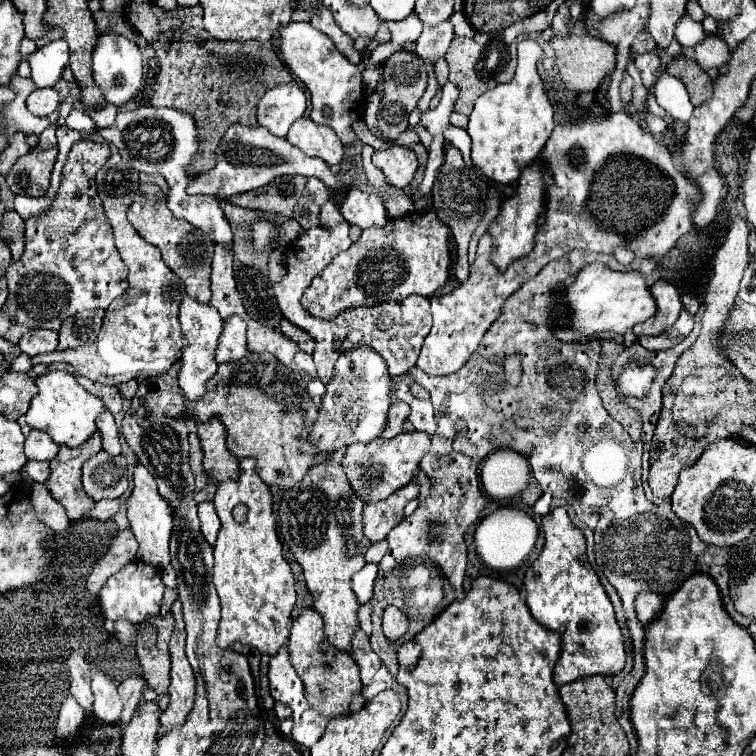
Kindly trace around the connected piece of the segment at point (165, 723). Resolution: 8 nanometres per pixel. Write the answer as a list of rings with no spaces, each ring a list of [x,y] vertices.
[[[177,599],[171,607],[175,617],[175,629],[169,641],[171,655],[171,685],[169,685],[169,707],[161,713],[161,733],[171,731],[187,719],[187,713],[193,707],[195,695],[195,675],[185,655],[185,625],[183,625],[183,607]]]

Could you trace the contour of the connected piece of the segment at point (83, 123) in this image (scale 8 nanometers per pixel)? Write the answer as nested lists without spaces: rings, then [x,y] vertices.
[[[73,109],[71,111],[71,115],[67,117],[67,125],[73,127],[73,129],[79,129],[79,131],[85,131],[85,133],[89,133],[91,129],[95,129],[91,125],[91,121],[89,121],[89,115],[85,111],[81,111],[81,109]]]

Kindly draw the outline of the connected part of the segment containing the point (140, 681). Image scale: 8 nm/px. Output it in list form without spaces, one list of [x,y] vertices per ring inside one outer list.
[[[129,677],[129,679],[125,679],[125,681],[119,685],[119,695],[121,695],[121,699],[123,699],[123,713],[121,713],[119,723],[123,723],[123,725],[129,723],[135,707],[139,705],[143,687],[145,687],[145,679],[143,679],[143,677]]]

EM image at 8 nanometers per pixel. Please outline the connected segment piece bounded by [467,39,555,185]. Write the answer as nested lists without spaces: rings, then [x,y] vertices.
[[[525,39],[517,45],[517,71],[511,83],[497,85],[491,91],[485,91],[469,115],[467,133],[473,141],[471,157],[473,163],[497,183],[517,183],[521,171],[531,165],[545,147],[547,139],[555,127],[555,111],[549,103],[543,81],[537,75],[537,61],[541,59],[541,45]]]

